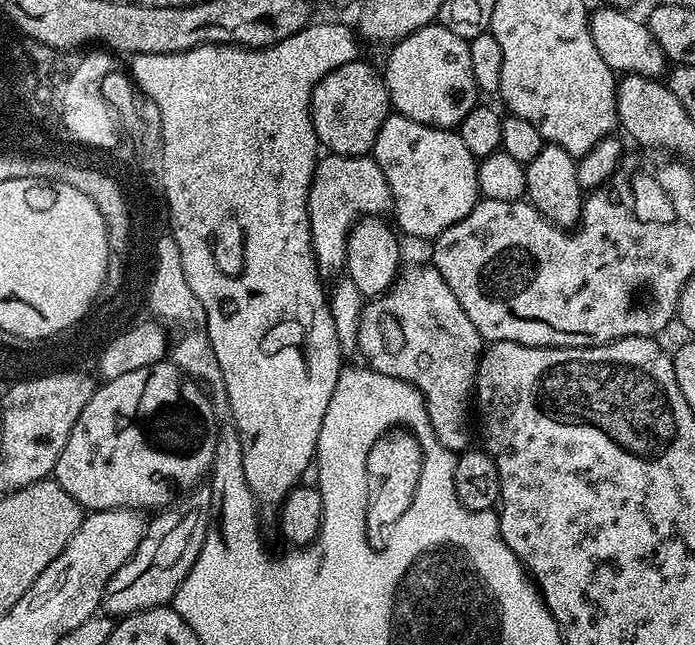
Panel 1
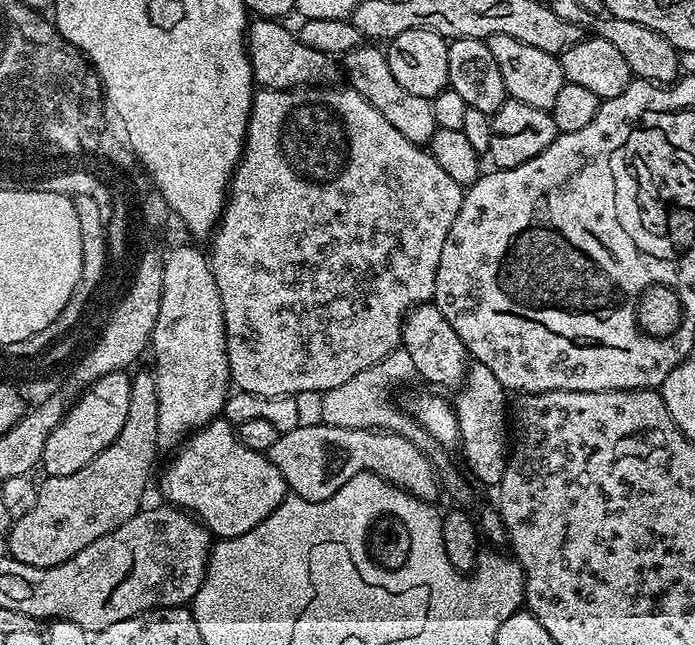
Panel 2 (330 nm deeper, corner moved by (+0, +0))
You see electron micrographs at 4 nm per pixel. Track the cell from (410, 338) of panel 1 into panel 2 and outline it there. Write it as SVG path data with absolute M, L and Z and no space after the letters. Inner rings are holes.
M473 363L467 369L462 387L455 393L454 409L458 420L458 430L460 431L459 447L464 448L464 460L468 463L468 468L484 484L499 485L502 474L508 465L508 453L510 451L510 428L506 423L506 404L504 408L504 396L506 389L500 385L498 378L486 370L486 366Z

